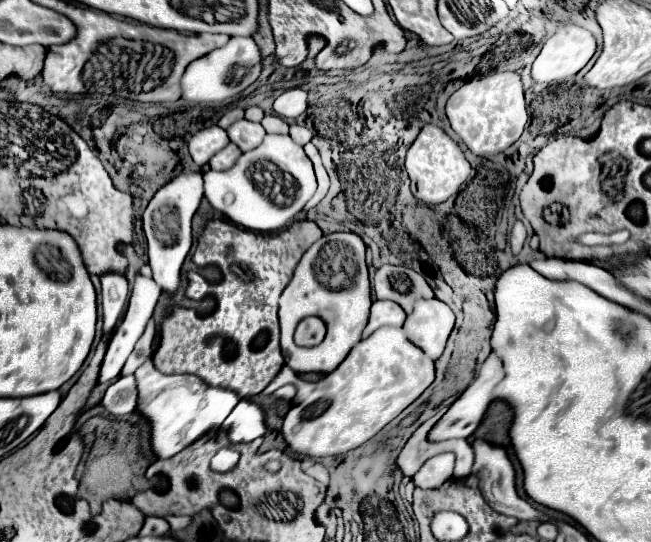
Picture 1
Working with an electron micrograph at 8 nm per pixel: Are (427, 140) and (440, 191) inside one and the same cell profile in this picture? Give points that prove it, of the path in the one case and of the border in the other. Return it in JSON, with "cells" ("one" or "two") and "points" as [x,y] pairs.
{"cells":"one","points":[[438,171]]}

